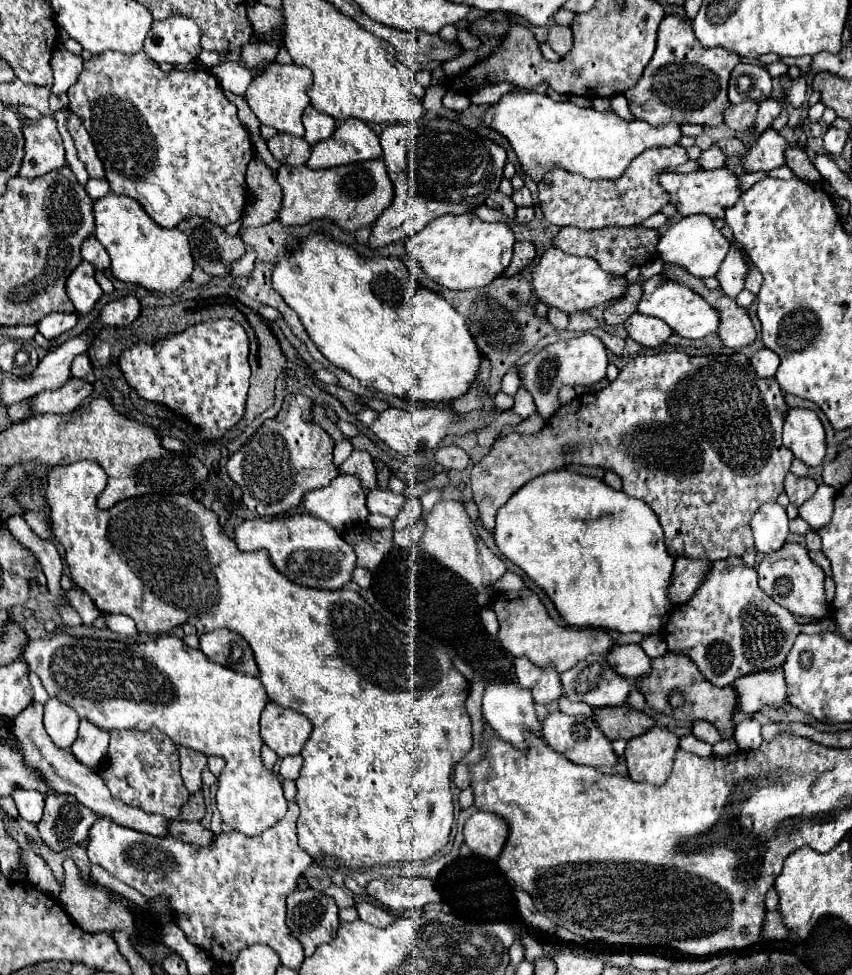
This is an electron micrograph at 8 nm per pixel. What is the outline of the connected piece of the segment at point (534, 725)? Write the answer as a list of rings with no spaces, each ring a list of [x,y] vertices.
[[[504,681],[486,683],[482,713],[484,713],[484,719],[490,723],[490,727],[498,733],[498,737],[512,743],[522,753],[528,751],[528,743],[526,743],[526,737],[524,737],[526,731],[534,733],[538,737],[542,735],[542,725],[536,719],[532,695],[528,693],[528,689],[520,689],[520,685],[516,685],[516,683],[504,683]]]

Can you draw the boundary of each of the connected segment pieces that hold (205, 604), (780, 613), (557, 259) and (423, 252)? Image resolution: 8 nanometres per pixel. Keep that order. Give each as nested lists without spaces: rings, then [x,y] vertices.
[[[80,461],[66,467],[56,467],[48,471],[48,505],[50,505],[50,521],[54,527],[56,541],[66,549],[66,563],[70,567],[70,575],[74,583],[90,595],[94,605],[102,613],[122,613],[134,619],[140,633],[166,633],[182,623],[192,623],[198,629],[198,635],[206,631],[214,631],[226,627],[230,631],[240,633],[254,651],[256,665],[260,669],[260,681],[276,705],[286,709],[300,711],[312,721],[312,735],[302,747],[302,771],[296,779],[296,803],[300,805],[298,817],[298,843],[312,857],[322,859],[326,855],[334,855],[344,867],[360,869],[370,865],[384,865],[392,861],[418,861],[436,855],[442,847],[446,847],[452,821],[454,821],[454,803],[450,793],[450,773],[458,761],[472,749],[472,725],[466,711],[466,699],[470,693],[470,683],[454,669],[450,657],[438,647],[420,643],[394,629],[378,611],[375,611],[356,591],[338,589],[338,591],[320,591],[300,587],[288,581],[282,573],[272,569],[266,553],[240,553],[232,539],[222,533],[218,517],[206,509],[202,503],[194,501],[190,495],[180,495],[174,499],[166,499],[160,493],[148,497],[132,497],[130,503],[118,503],[108,511],[100,511],[96,507],[96,497],[102,493],[106,485],[104,471],[92,461]]]
[[[740,557],[714,561],[712,573],[700,585],[696,597],[684,607],[676,607],[664,627],[668,649],[688,655],[704,679],[716,687],[728,687],[734,679],[748,673],[782,667],[798,633],[813,635],[826,631],[836,632],[834,619],[798,623],[788,609],[774,603],[758,587],[756,571],[746,567]]]
[[[550,247],[538,265],[532,271],[534,277],[534,289],[536,297],[548,305],[556,307],[564,313],[580,313],[598,305],[608,305],[616,299],[620,299],[626,293],[628,281],[626,277],[612,277],[610,273],[602,271],[600,265],[592,257],[576,257],[560,251],[558,247]]]
[[[474,213],[444,215],[428,223],[422,231],[406,241],[406,253],[424,271],[424,275],[438,285],[454,291],[478,289],[492,283],[512,259],[514,233],[506,223],[486,223]]]

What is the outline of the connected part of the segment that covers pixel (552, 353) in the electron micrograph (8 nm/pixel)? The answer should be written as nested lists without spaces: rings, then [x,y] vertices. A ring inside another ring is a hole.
[[[584,333],[574,339],[560,339],[552,345],[546,345],[542,351],[538,351],[526,365],[518,369],[518,377],[526,391],[530,391],[538,413],[546,419],[552,417],[558,409],[558,391],[566,385],[578,387],[578,385],[592,385],[606,377],[608,367],[608,355],[602,341],[590,333]]]

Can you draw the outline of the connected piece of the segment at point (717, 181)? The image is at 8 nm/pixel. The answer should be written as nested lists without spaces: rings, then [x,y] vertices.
[[[714,169],[714,171],[694,171],[694,173],[662,173],[660,175],[660,185],[664,191],[670,195],[670,203],[678,209],[680,215],[694,215],[694,213],[704,213],[710,219],[724,219],[724,209],[732,207],[734,201],[742,195],[736,189],[738,177],[732,175],[728,169]]]

